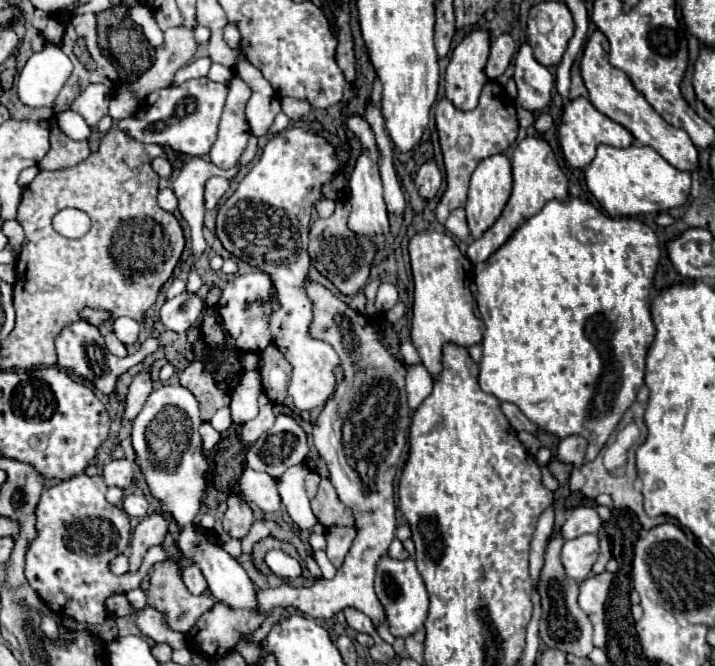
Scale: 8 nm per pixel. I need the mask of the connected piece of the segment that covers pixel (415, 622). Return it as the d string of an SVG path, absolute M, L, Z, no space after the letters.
M382 556L376 568L376 596L382 602L386 624L394 638L408 638L424 626L428 614L428 594L414 560L394 560L390 556Z

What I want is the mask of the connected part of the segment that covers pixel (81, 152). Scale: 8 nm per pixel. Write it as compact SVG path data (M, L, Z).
M54 116L50 118L52 130L50 130L50 152L42 158L38 164L40 170L60 170L60 168L70 168L78 162L82 162L90 152L88 152L88 142L76 142L64 136L64 132L58 128Z

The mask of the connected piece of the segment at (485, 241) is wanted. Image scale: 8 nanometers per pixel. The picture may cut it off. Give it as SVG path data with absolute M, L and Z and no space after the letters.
M526 136L514 148L514 152L512 152L512 174L514 174L514 190L510 194L510 200L508 200L504 212L494 222L494 226L490 226L484 232L482 238L472 240L468 250L466 250L472 264L482 262L490 254L494 254L506 242L506 236L510 236L510 232L514 232L514 228L518 228L518 224L522 224L522 220L526 220L526 216L534 216L534 212L540 212L542 206L550 200L564 200L568 196L568 178L560 170L558 162L554 158L554 152L544 138Z

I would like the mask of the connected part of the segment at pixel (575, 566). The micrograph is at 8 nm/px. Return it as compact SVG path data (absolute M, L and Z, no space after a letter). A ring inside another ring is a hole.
M582 534L578 538L566 540L562 546L562 564L566 574L576 582L586 580L598 558L598 550L600 544L596 534Z

